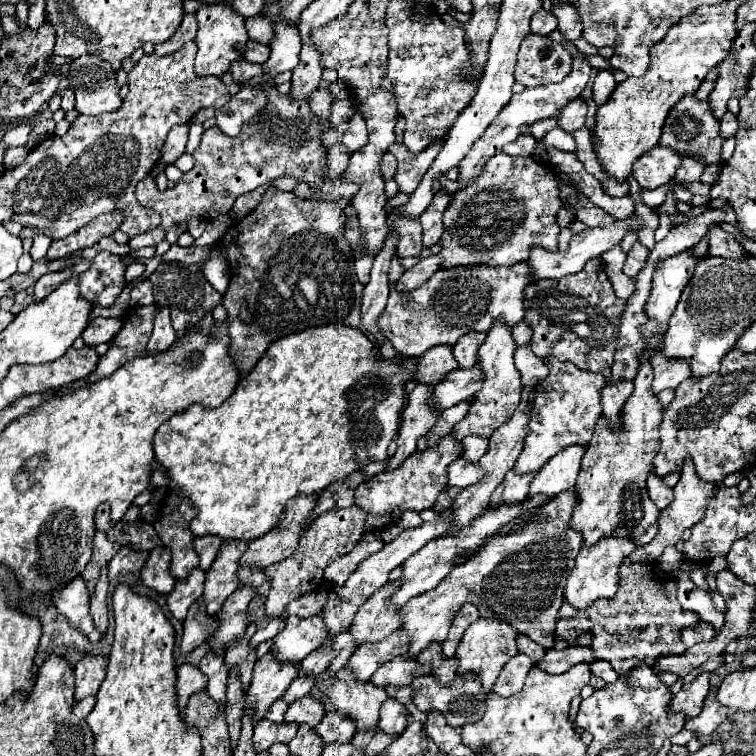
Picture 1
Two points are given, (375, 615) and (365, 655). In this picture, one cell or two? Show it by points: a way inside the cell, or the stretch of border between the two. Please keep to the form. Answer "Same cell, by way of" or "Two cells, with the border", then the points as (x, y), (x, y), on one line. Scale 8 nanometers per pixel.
Two cells, with the border (359, 645), (364, 645), (367, 641), (379, 642), (381, 639), (387, 638), (390, 634), (392, 634), (392, 632), (395, 632), (399, 628)

